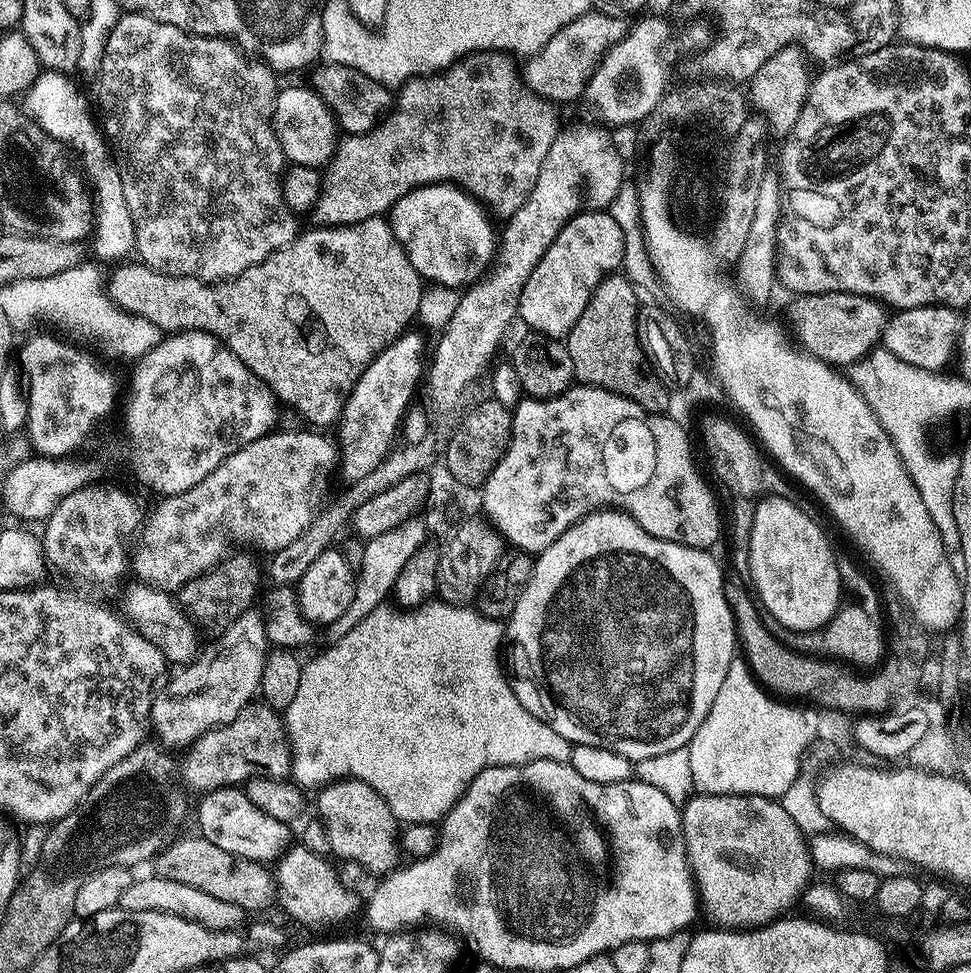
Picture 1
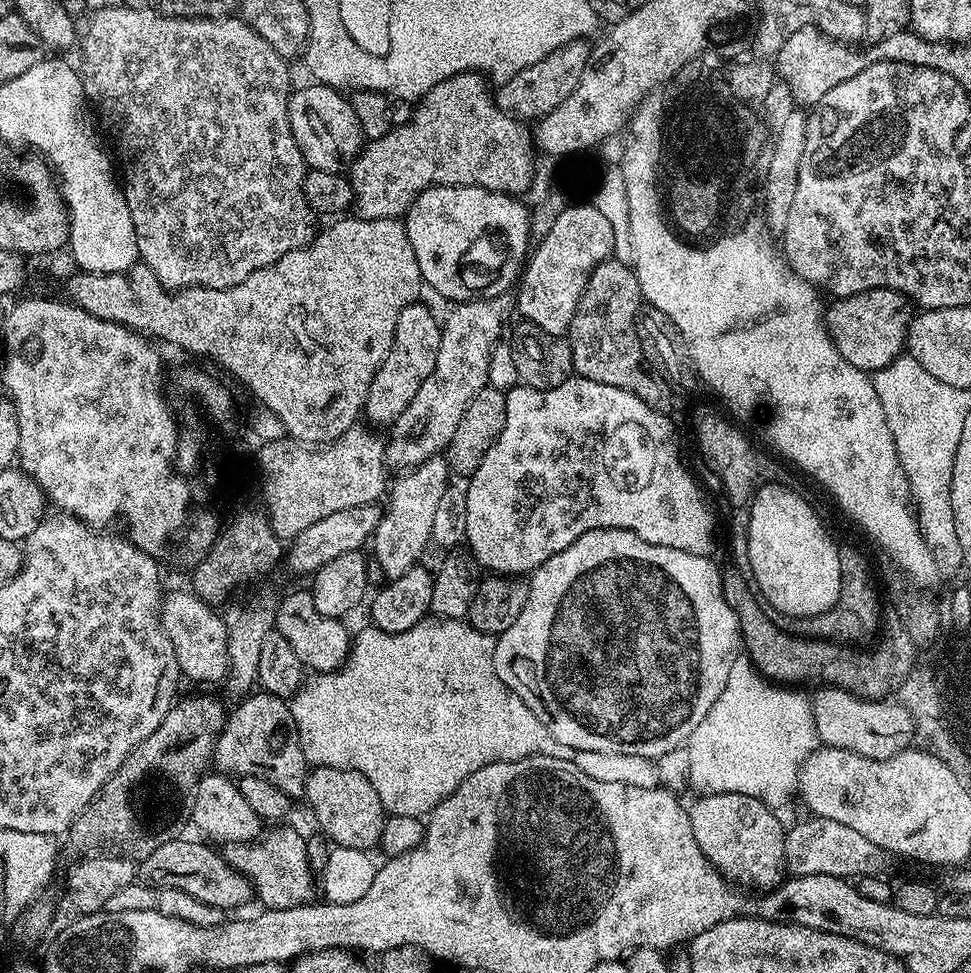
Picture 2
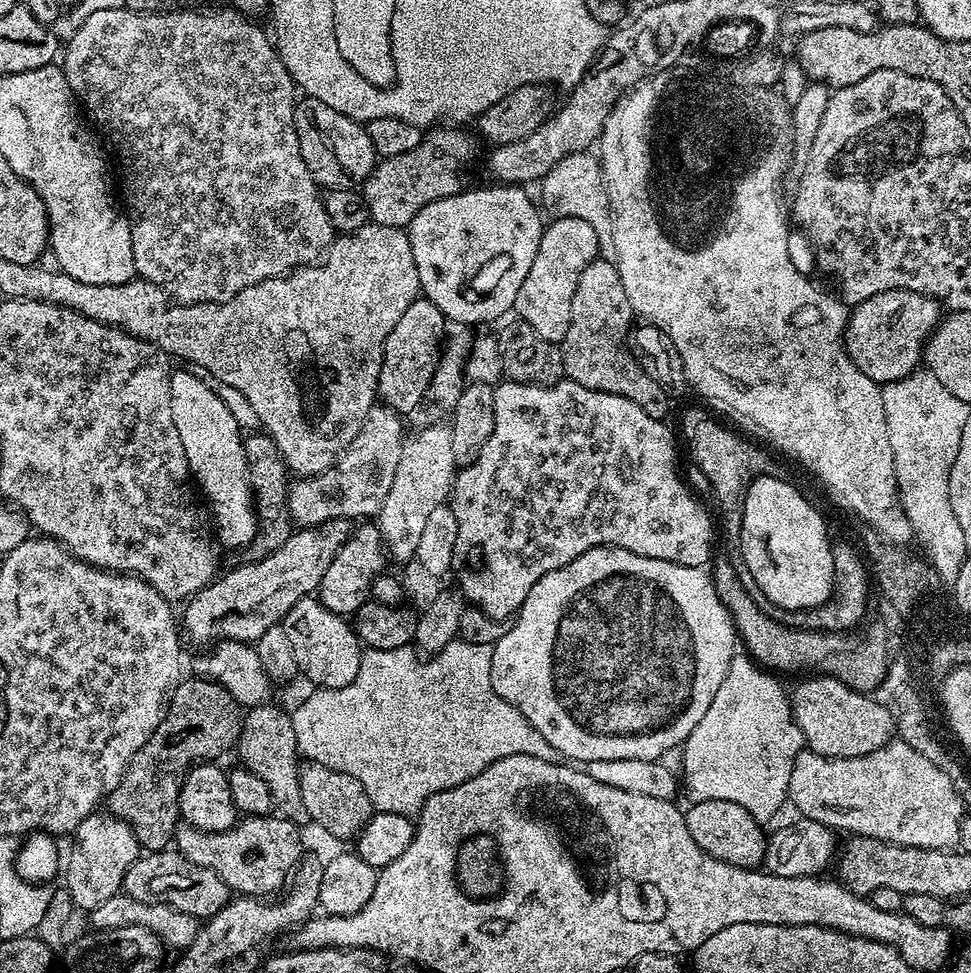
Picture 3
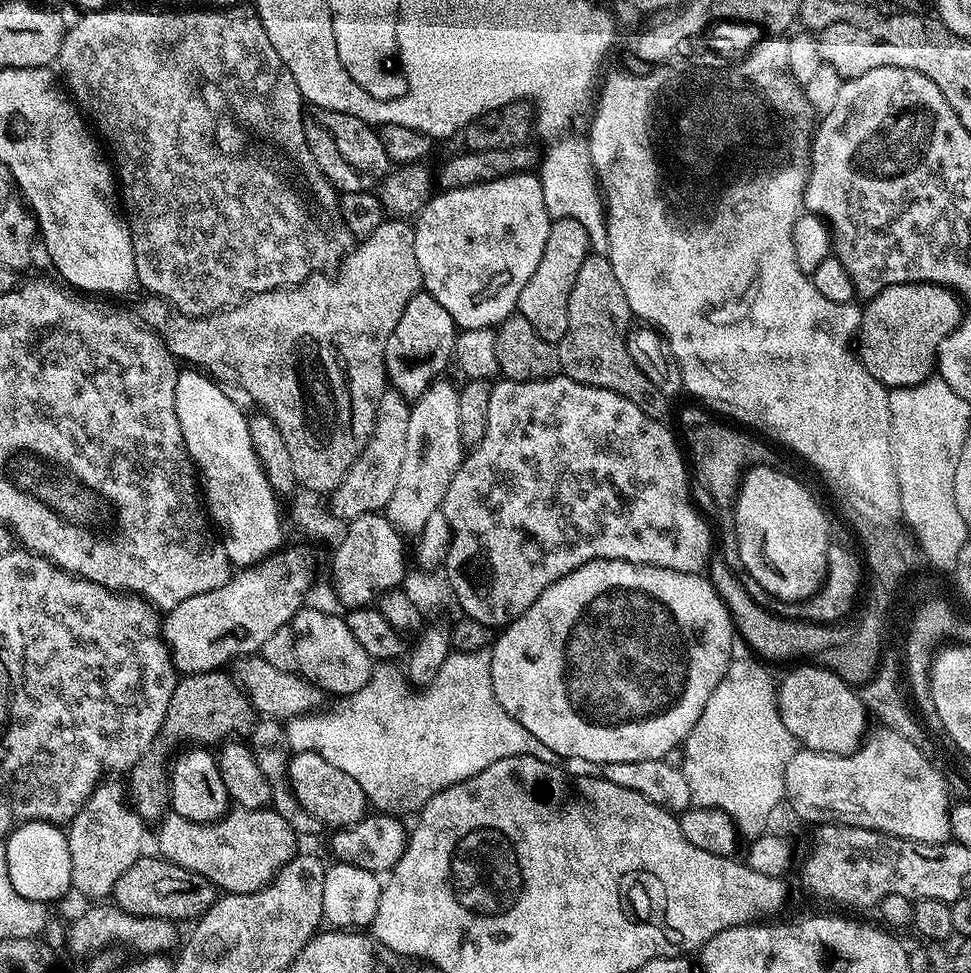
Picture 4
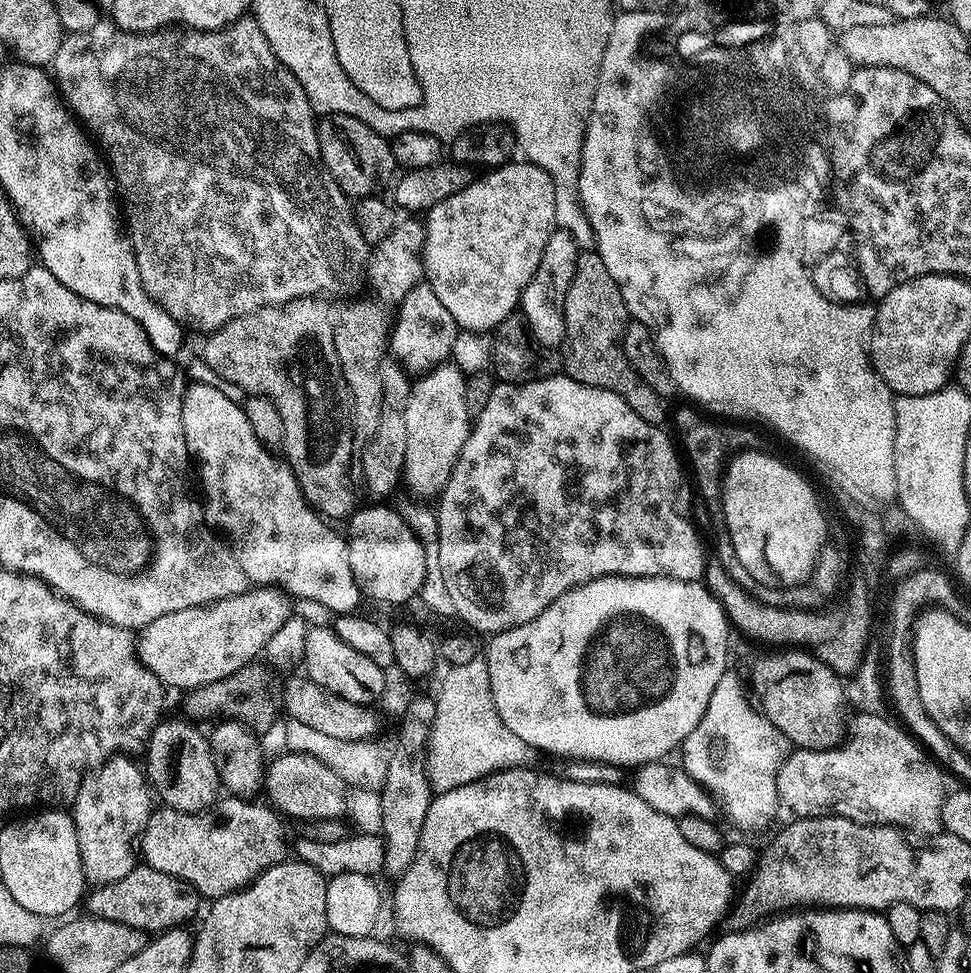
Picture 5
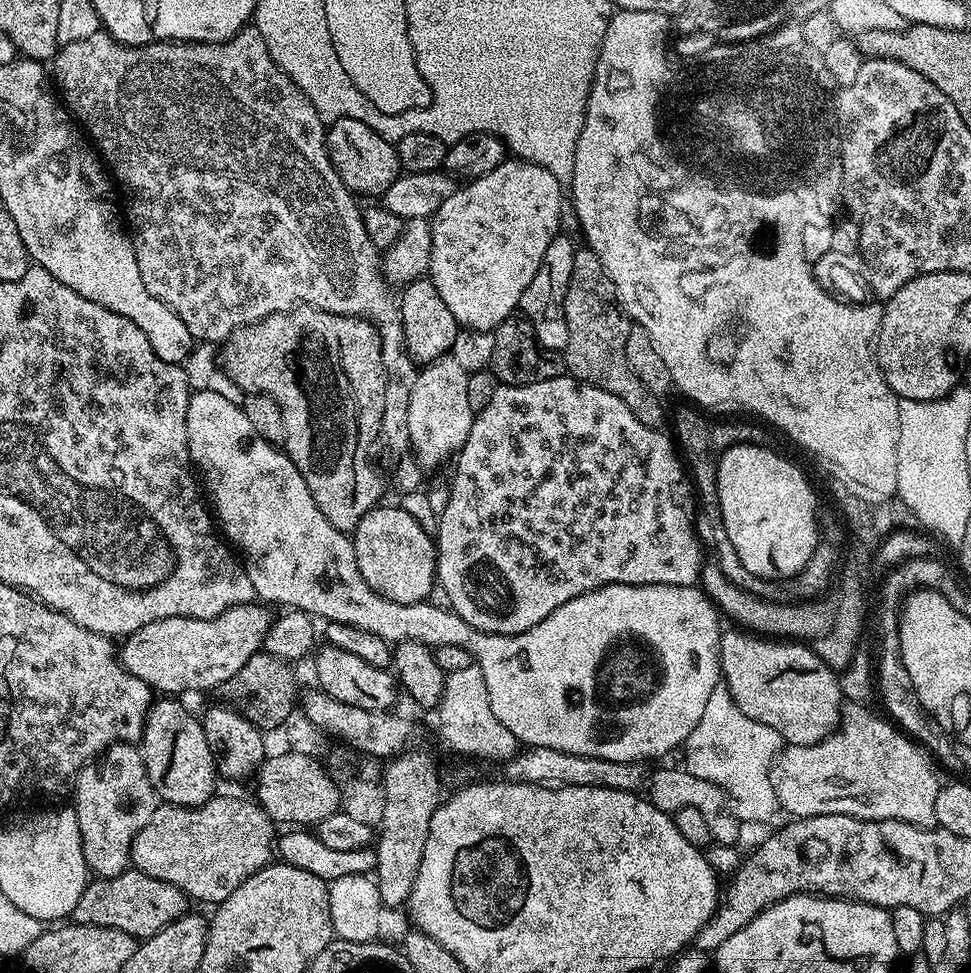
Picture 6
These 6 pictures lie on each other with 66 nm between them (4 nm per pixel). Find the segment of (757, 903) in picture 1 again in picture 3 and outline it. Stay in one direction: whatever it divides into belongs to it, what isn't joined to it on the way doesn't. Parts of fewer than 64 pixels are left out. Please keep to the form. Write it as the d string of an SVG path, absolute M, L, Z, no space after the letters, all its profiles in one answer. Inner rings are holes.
M698 800L691 805L692 809L687 809L684 821L690 830L690 838L698 842L698 846L706 854L714 858L724 860L727 864L733 864L735 868L755 869L763 861L766 832L763 832L761 821L755 820L753 816L738 802L726 802L725 800Z

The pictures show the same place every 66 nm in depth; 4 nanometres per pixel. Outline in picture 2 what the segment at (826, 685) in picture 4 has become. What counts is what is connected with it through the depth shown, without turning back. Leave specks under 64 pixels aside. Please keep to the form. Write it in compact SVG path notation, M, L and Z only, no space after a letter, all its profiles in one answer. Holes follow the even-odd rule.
M820 686L811 693L812 717L816 735L821 745L829 748L850 750L859 756L885 760L905 751L914 740L913 720L904 705L899 702L888 704L887 699L863 700L843 692L840 688Z

